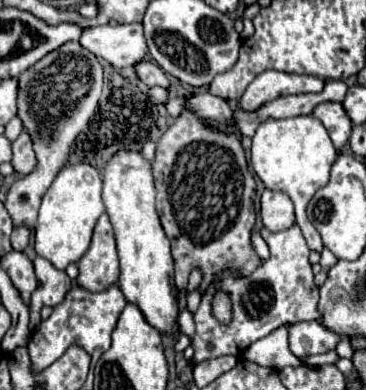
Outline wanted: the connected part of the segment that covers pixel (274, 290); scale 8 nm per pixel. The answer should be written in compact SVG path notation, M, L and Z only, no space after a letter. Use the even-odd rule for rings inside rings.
M295 224L287 232L269 232L261 228L261 236L269 246L271 256L261 260L253 274L241 276L239 270L225 268L217 274L217 278L209 284L203 294L201 306L195 312L195 362L203 362L209 358L217 358L223 354L243 354L249 344L259 338L265 338L279 326L295 324L301 320L319 320L321 312L317 310L319 304L319 288L313 282L313 272L309 264L309 246L303 238L301 228ZM223 290L233 304L233 318L229 324L221 324L211 310L215 292Z

